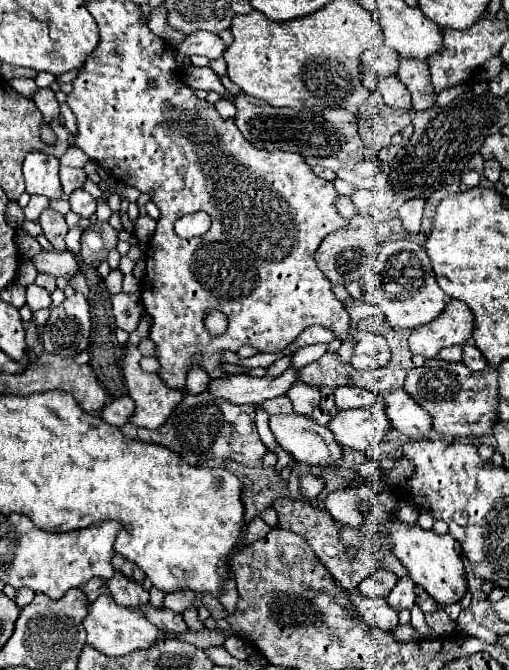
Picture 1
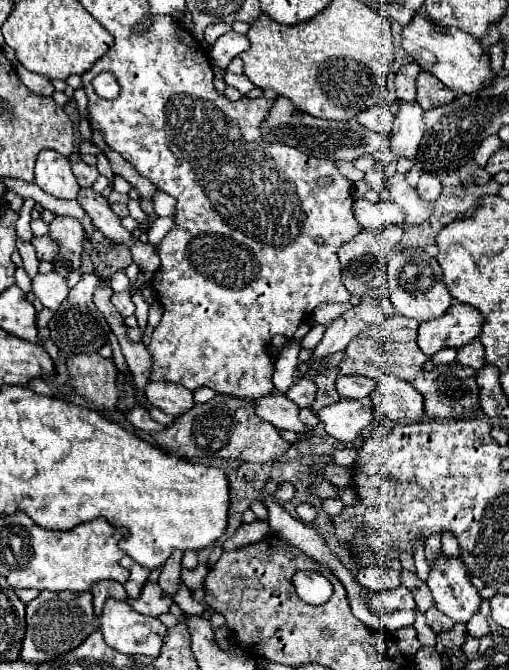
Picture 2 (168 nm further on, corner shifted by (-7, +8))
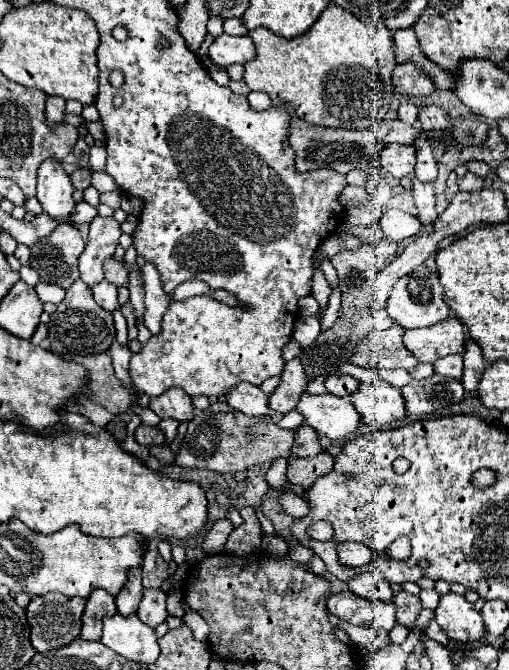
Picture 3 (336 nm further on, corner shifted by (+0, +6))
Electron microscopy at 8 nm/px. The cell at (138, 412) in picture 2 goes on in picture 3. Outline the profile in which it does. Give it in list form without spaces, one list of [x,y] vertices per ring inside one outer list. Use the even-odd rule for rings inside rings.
[[[138,426],[136,430],[136,442],[142,446],[160,446],[164,442],[164,434],[160,428],[152,426]]]

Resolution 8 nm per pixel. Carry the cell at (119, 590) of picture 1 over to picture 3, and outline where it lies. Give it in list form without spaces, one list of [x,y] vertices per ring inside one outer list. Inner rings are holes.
[[[144,590],[142,602],[140,602],[140,608],[136,614],[142,622],[146,622],[152,628],[166,622],[166,618],[168,618],[166,594],[162,590]]]

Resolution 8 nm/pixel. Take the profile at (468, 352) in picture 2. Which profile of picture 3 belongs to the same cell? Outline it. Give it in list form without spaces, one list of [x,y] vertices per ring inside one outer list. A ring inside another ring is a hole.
[[[452,354],[446,358],[440,358],[434,362],[434,372],[460,380],[462,378],[462,356],[460,354]]]

